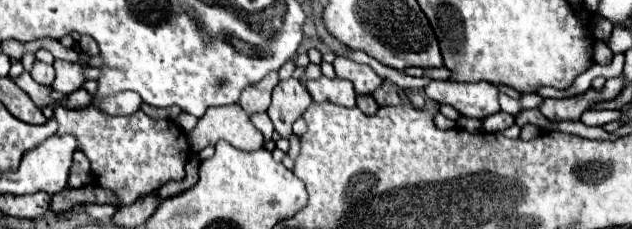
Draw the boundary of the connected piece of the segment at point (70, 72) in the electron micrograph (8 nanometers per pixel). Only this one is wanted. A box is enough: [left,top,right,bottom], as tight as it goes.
[52,61,84,95]

